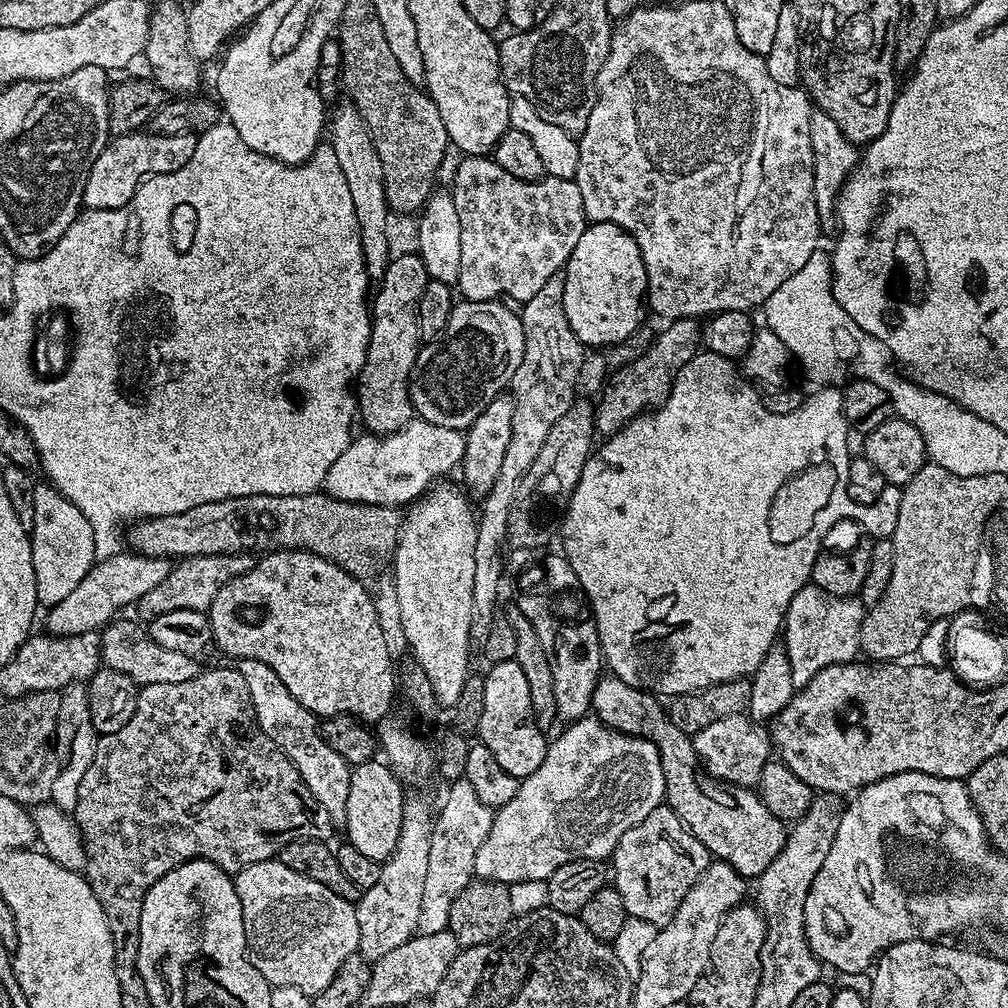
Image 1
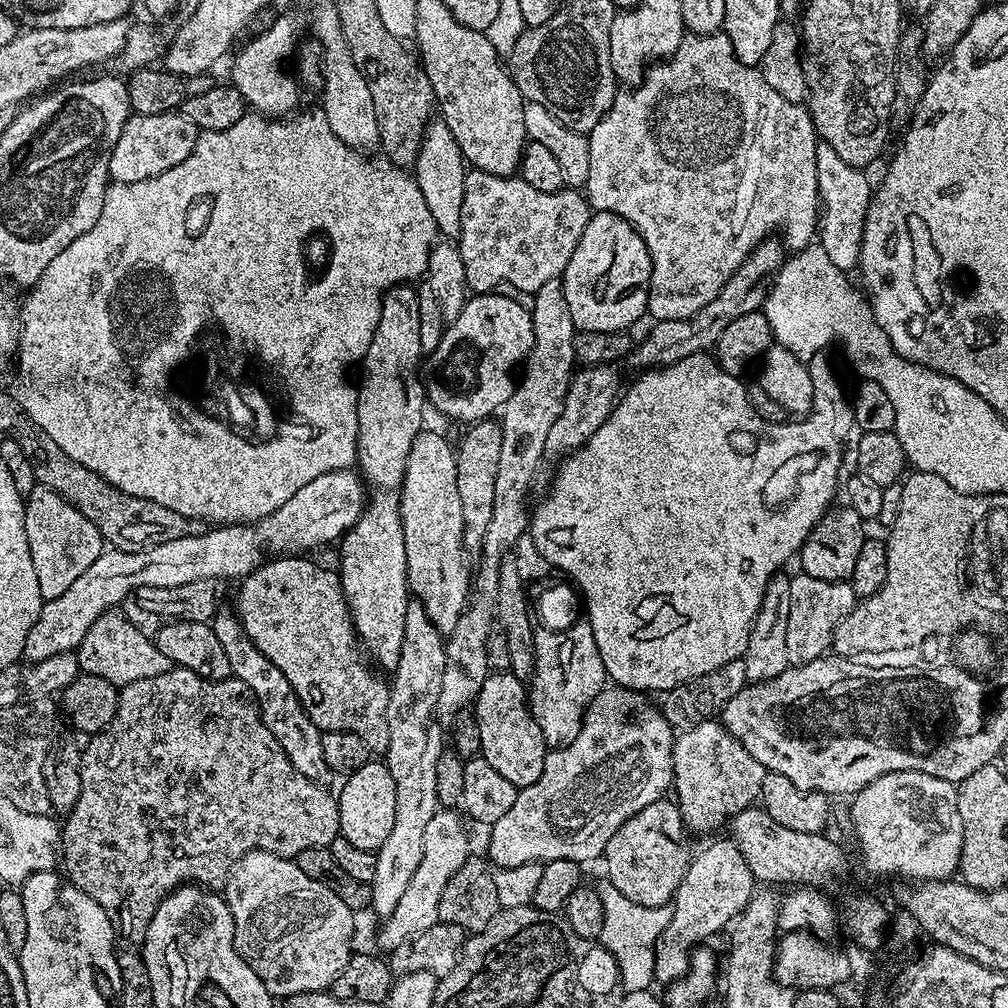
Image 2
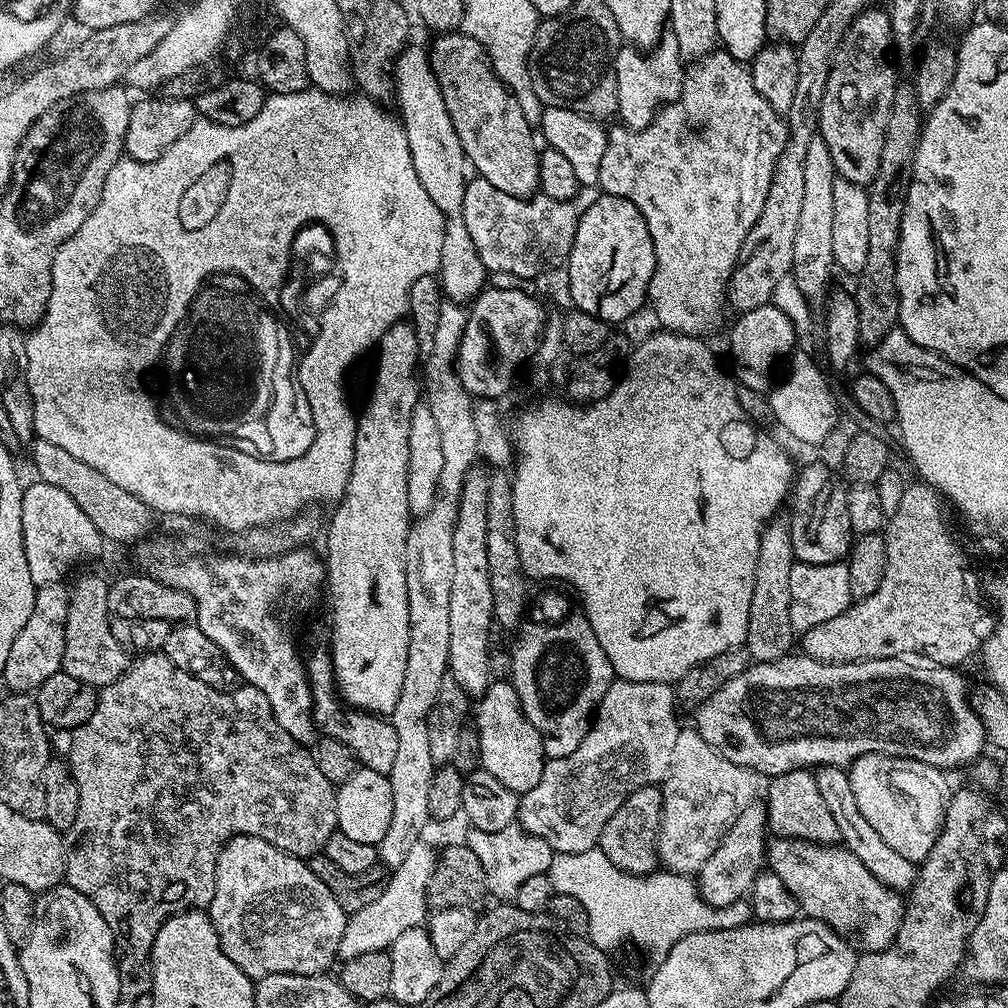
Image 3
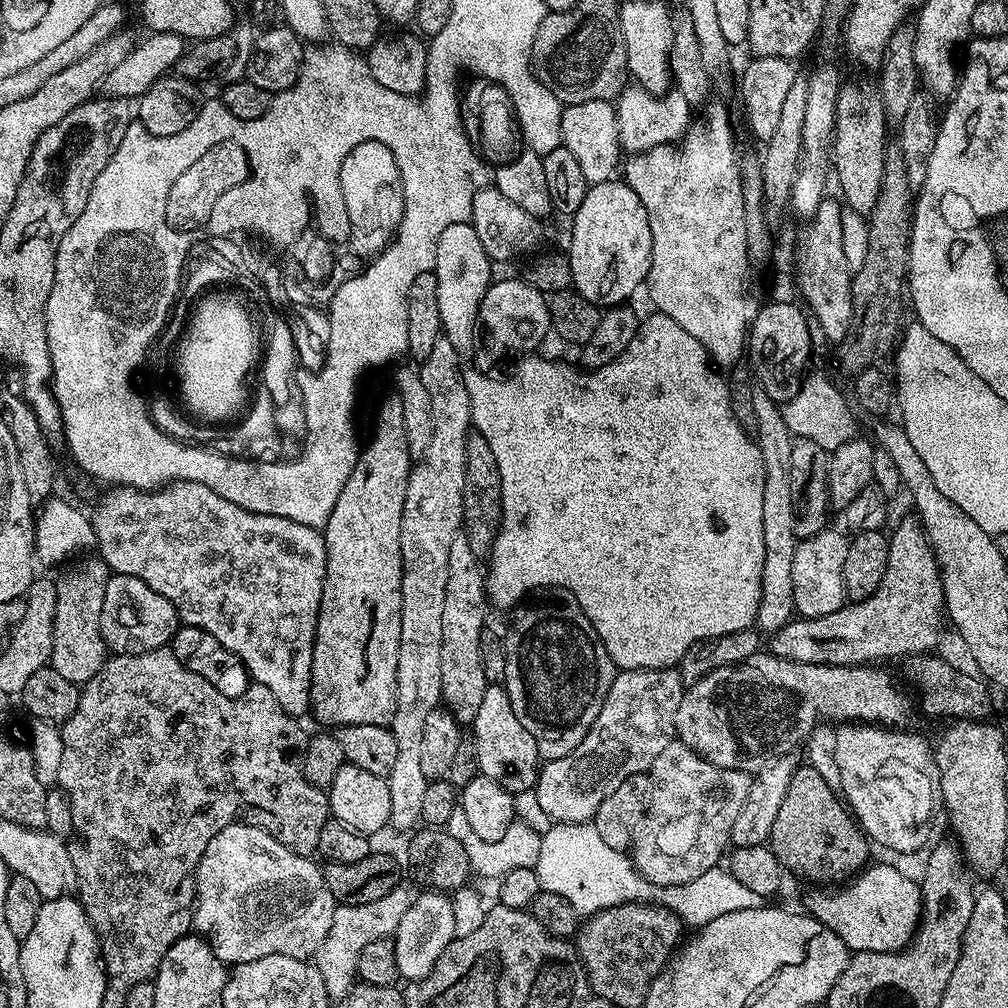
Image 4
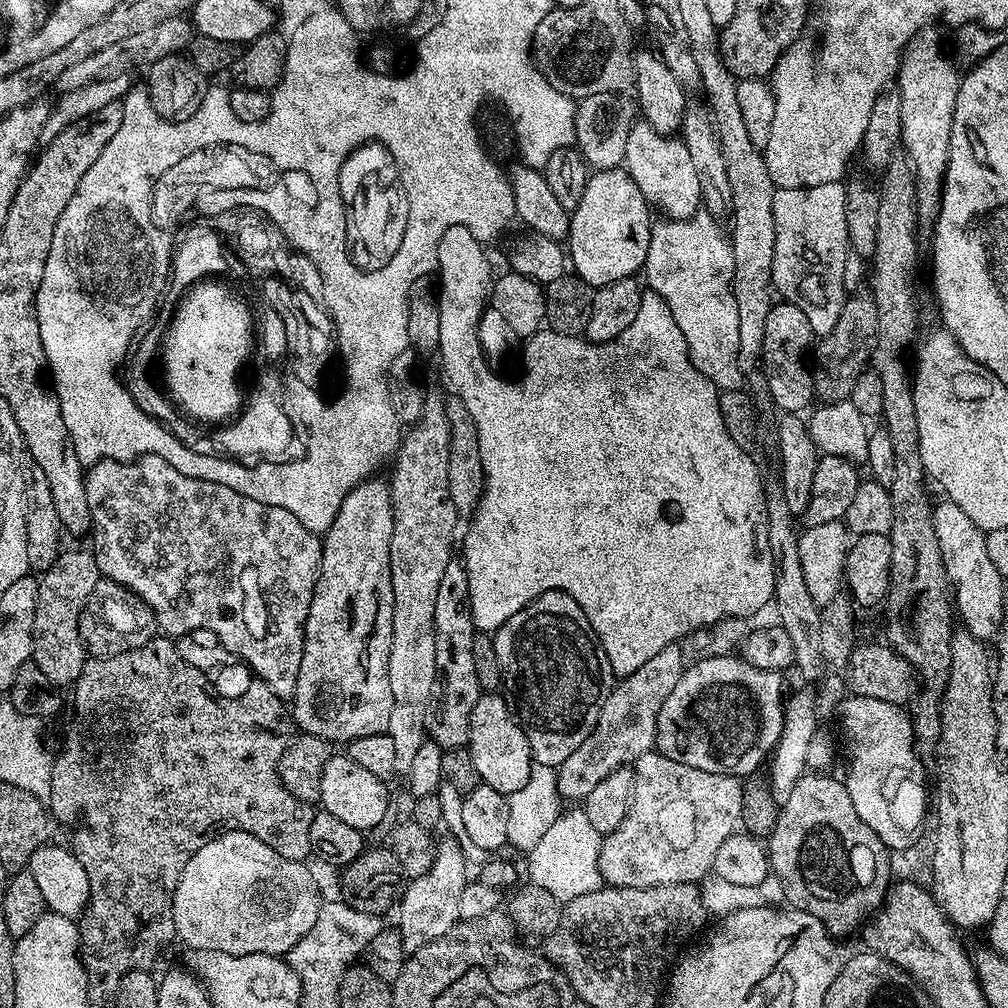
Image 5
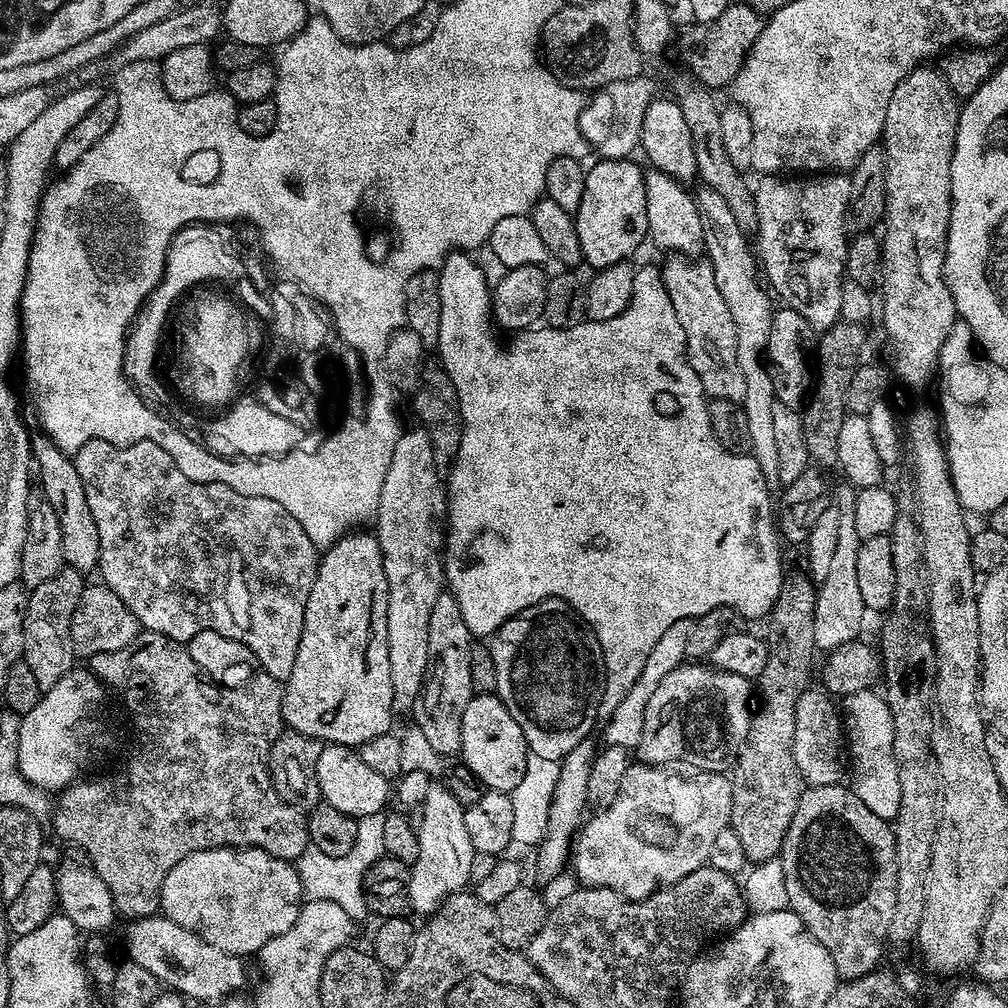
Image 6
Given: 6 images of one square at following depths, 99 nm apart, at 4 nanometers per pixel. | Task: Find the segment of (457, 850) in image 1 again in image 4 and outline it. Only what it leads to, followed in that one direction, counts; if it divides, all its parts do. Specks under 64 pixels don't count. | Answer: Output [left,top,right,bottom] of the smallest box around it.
[314,886,413,998]

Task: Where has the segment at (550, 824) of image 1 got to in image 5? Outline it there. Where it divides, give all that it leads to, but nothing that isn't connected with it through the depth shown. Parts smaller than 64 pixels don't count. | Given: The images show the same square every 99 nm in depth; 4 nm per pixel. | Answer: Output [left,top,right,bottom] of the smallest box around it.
[556,643,686,802]

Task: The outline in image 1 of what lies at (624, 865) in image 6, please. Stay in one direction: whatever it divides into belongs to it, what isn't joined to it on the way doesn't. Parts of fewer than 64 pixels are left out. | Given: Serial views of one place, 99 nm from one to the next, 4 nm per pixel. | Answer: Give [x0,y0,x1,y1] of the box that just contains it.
[692,714,770,788]

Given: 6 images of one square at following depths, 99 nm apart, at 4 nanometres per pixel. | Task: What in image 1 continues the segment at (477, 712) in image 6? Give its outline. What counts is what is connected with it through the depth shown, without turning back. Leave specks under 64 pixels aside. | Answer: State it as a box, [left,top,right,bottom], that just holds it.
[478,660,549,780]

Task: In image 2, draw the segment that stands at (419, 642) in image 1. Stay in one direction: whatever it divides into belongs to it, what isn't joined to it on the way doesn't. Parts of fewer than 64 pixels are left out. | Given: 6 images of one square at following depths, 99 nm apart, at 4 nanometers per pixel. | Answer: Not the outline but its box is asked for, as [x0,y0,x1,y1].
[400,431,470,634]

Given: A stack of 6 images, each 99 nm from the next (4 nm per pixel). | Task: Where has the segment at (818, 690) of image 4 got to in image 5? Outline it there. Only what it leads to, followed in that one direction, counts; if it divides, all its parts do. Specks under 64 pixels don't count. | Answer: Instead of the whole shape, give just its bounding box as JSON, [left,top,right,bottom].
[655,654,786,778]

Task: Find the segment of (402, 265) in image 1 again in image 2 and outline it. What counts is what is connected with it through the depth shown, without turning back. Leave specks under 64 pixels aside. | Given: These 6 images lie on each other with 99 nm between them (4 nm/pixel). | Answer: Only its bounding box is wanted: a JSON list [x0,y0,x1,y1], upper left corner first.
[338,282,426,670]

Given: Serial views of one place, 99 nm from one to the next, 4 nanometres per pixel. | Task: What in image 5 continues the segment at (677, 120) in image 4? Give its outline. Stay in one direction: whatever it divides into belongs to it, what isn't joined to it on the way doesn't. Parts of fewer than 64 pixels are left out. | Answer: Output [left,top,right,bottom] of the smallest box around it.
[623,122,701,220]

